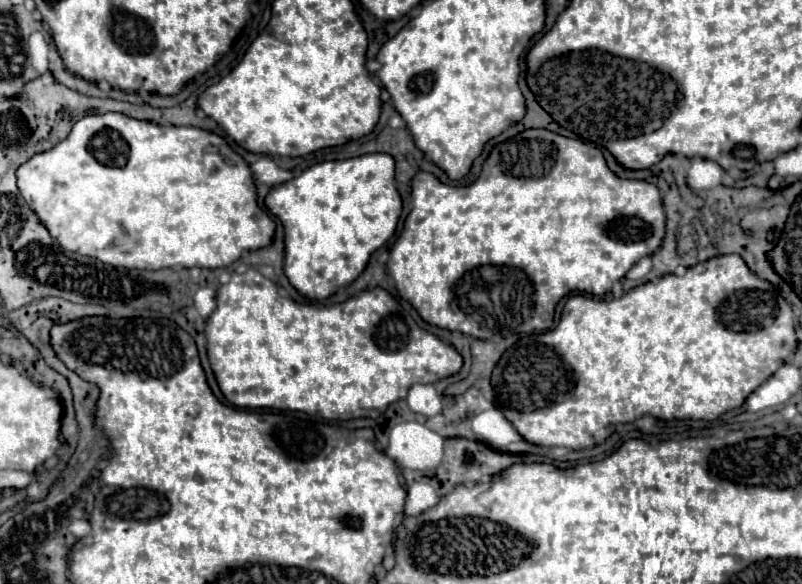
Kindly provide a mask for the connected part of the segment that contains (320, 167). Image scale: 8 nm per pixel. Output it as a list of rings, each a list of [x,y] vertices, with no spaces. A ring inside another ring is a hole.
[[[369,153],[343,161],[323,161],[307,167],[297,177],[281,183],[265,197],[265,207],[283,223],[285,229],[285,263],[283,271],[289,283],[307,299],[321,301],[339,287],[355,281],[367,267],[375,249],[387,243],[399,223],[401,197],[395,189],[395,161],[385,153]]]

